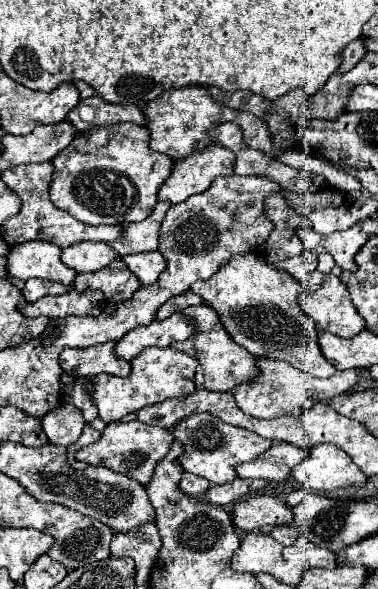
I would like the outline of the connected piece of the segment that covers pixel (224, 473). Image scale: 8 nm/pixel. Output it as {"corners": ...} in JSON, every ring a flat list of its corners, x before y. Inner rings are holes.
{"corners":[[192,414,192,418,186,418,184,422,178,422,172,428,172,436,184,448,184,452,180,454,180,460,178,460,182,470,202,476,210,484,226,484,226,482,234,480,236,464,250,462,272,446,272,440,266,440,266,438,258,436,256,432,220,422,220,418,216,418,214,414]]}

